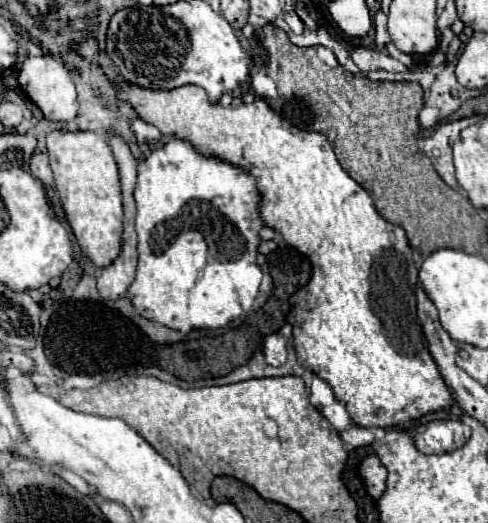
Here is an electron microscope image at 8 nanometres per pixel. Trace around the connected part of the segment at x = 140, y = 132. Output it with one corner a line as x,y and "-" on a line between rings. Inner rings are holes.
136,118
132,122
132,130
134,130
134,136
138,140
138,144
144,144
144,142
152,142
152,140
158,140
162,134
160,130
154,126
154,124
148,124
144,122
142,118

